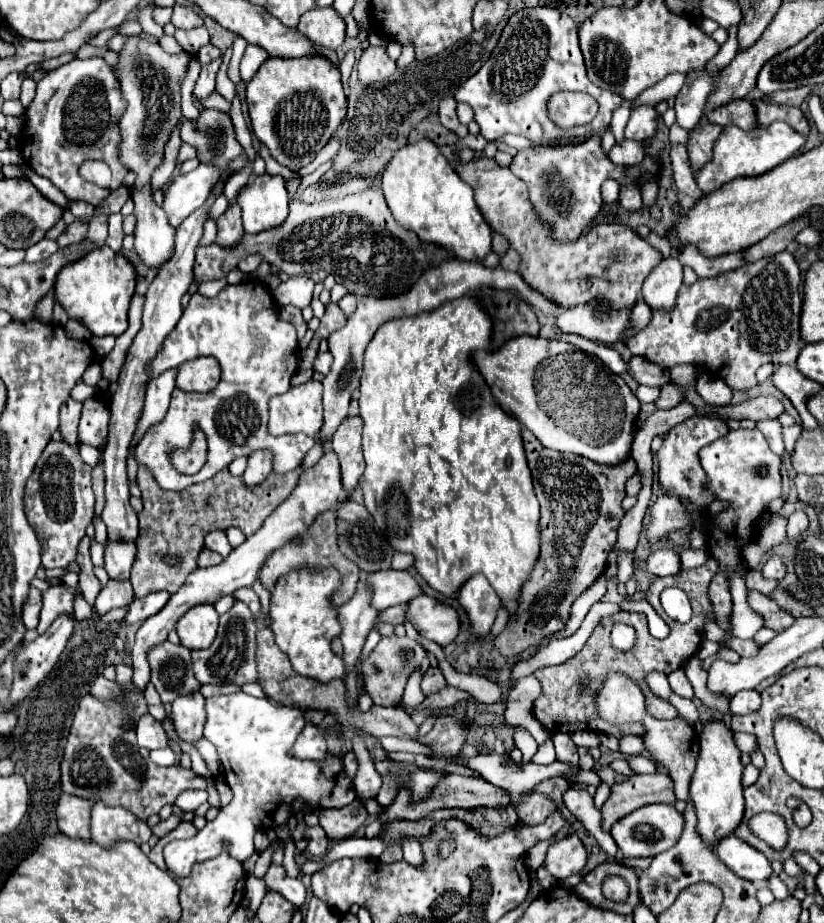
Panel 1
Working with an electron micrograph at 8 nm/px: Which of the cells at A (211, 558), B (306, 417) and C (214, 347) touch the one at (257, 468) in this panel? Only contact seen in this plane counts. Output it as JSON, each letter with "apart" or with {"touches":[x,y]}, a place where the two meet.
{"A":"apart","B":"apart","C":{"touches":[268,450]}}

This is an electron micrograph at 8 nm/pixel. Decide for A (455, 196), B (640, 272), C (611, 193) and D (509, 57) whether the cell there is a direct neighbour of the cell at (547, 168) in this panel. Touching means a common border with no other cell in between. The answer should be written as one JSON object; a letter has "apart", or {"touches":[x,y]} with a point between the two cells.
{"A":"apart","B":{"touches":[537,211]},"C":{"touches":[601,185]},"D":{"touches":[567,143]}}

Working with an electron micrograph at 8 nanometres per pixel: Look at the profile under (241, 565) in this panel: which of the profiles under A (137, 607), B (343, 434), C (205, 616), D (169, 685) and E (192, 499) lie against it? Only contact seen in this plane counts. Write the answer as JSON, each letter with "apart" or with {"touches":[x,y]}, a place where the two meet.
{"A":{"touches":[156,612]},"B":{"touches":[339,469]},"C":{"touches":[189,609]},"D":{"touches":[147,658]},"E":{"touches":[278,506]}}

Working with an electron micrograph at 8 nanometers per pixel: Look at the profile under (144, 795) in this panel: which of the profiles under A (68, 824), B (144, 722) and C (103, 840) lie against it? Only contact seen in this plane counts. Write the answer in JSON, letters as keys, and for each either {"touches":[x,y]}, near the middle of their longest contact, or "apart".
{"A":{"touches":[79,796]},"B":{"touches":[137,741]},"C":{"touches":[122,807]}}

